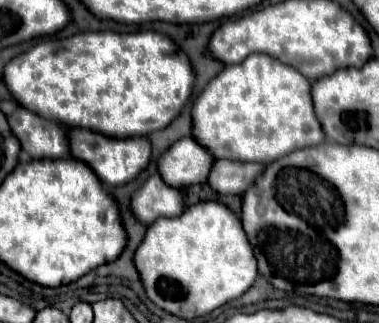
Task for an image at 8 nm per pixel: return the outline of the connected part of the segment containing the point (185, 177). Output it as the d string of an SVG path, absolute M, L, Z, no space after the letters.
M185 137L173 143L159 159L157 173L159 177L175 189L183 189L195 183L205 183L205 175L209 175L209 167L213 165L213 157L195 139Z

